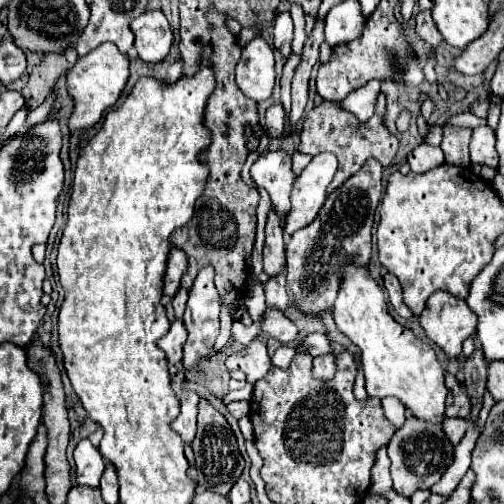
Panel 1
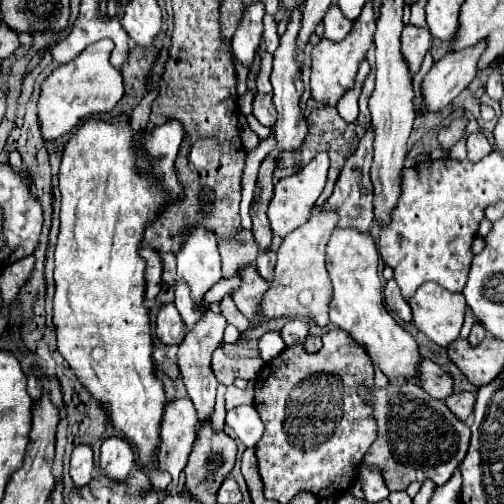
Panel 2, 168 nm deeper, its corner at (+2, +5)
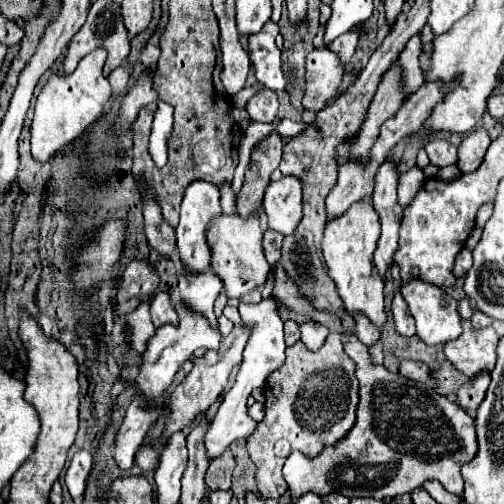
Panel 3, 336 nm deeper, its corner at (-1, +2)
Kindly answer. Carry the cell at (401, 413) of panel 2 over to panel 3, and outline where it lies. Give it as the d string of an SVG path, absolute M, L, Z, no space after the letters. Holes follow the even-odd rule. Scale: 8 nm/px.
M276 264L274 276L276 284L272 294L282 300L286 308L306 316L308 320L320 322L330 332L340 334L346 354L356 362L356 378L360 380L360 404L350 436L346 436L338 448L326 448L318 460L310 460L302 456L302 452L292 452L288 456L284 464L284 478L290 486L290 496L298 502L306 492L326 496L336 490L348 498L372 496L382 500L412 492L428 480L438 480L448 492L460 494L460 466L470 462L478 450L474 418L424 384L404 378L402 374L392 374L382 364L374 364L370 360L368 346L364 346L356 334L344 334L338 314L318 310L306 296L300 294L298 284L286 276L280 264Z

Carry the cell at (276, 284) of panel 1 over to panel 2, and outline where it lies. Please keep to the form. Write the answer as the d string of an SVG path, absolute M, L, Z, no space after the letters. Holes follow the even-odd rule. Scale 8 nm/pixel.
M273 249L259 251L259 257L255 259L255 267L257 267L257 271L259 271L259 275L261 275L263 279L271 279L271 277L273 277L275 257L277 257L277 253L275 253Z

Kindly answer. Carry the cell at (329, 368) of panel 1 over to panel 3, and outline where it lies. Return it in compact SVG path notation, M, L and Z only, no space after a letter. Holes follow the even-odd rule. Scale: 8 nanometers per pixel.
M304 322L300 324L300 332L302 332L302 342L306 344L308 350L318 350L326 336L330 334L326 328L322 328L322 324L312 324L312 322Z

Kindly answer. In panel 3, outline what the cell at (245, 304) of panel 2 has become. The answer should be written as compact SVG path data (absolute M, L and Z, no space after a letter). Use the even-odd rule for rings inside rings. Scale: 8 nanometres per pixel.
M238 214L220 216L218 220L214 220L214 224L210 224L208 240L214 252L212 270L222 278L228 298L242 298L246 292L264 286L270 264L266 262L262 252L262 228L258 216L252 216L250 220L242 220Z

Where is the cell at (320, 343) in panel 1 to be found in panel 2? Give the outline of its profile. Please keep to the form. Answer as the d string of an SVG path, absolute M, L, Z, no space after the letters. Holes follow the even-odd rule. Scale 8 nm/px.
M293 319L285 323L285 327L281 329L281 337L285 345L303 345L307 333L309 333L309 323L301 319Z

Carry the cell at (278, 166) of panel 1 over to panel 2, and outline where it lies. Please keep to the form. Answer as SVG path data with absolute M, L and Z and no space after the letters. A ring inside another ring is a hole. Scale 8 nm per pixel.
M295 9L295 13L291 13L289 23L287 23L287 31L281 35L279 47L273 53L273 73L271 73L271 83L273 83L273 103L277 109L277 123L273 127L275 137L277 137L277 147L279 151L283 149L299 149L299 145L303 143L305 135L307 135L307 119L301 115L299 109L299 99L305 91L303 87L303 67L295 61L295 51L297 51L297 35L301 29L301 9Z

